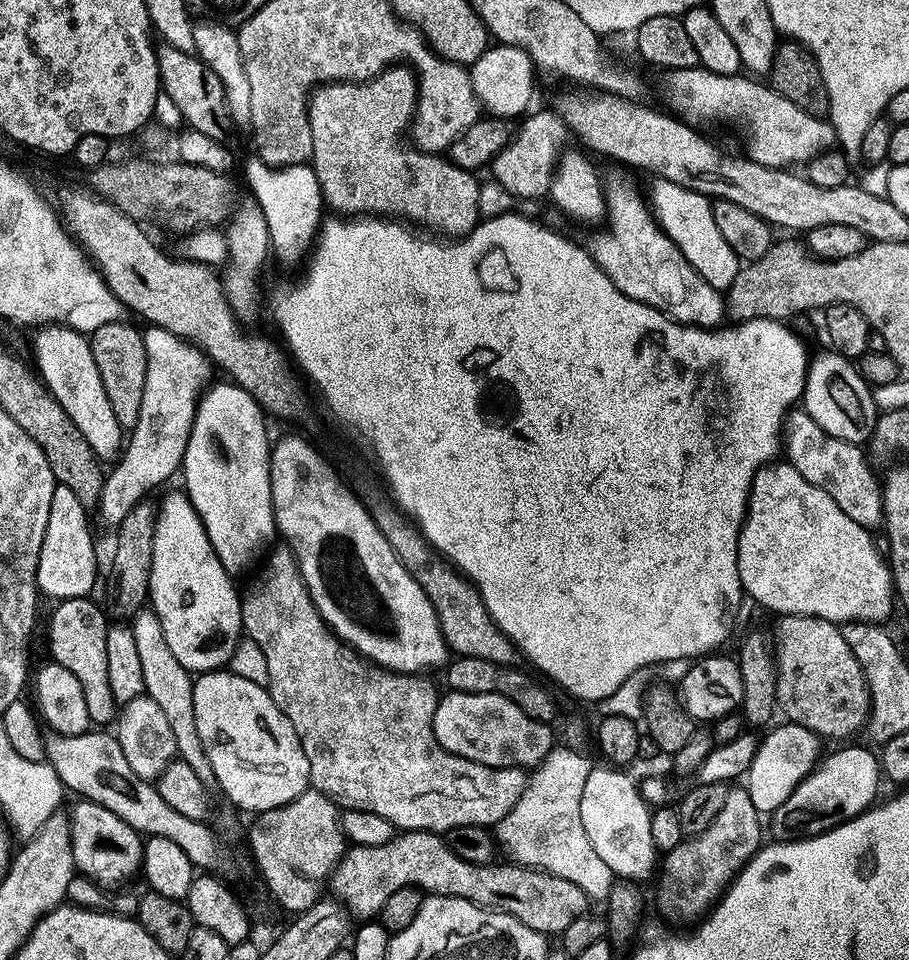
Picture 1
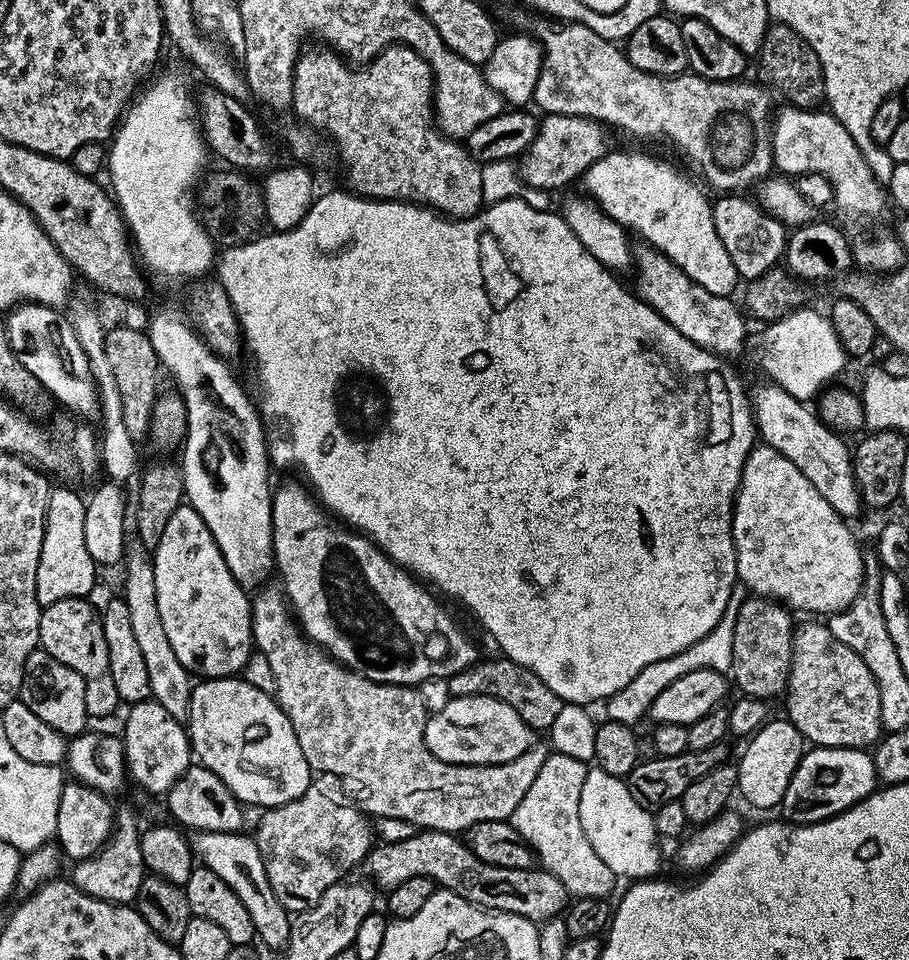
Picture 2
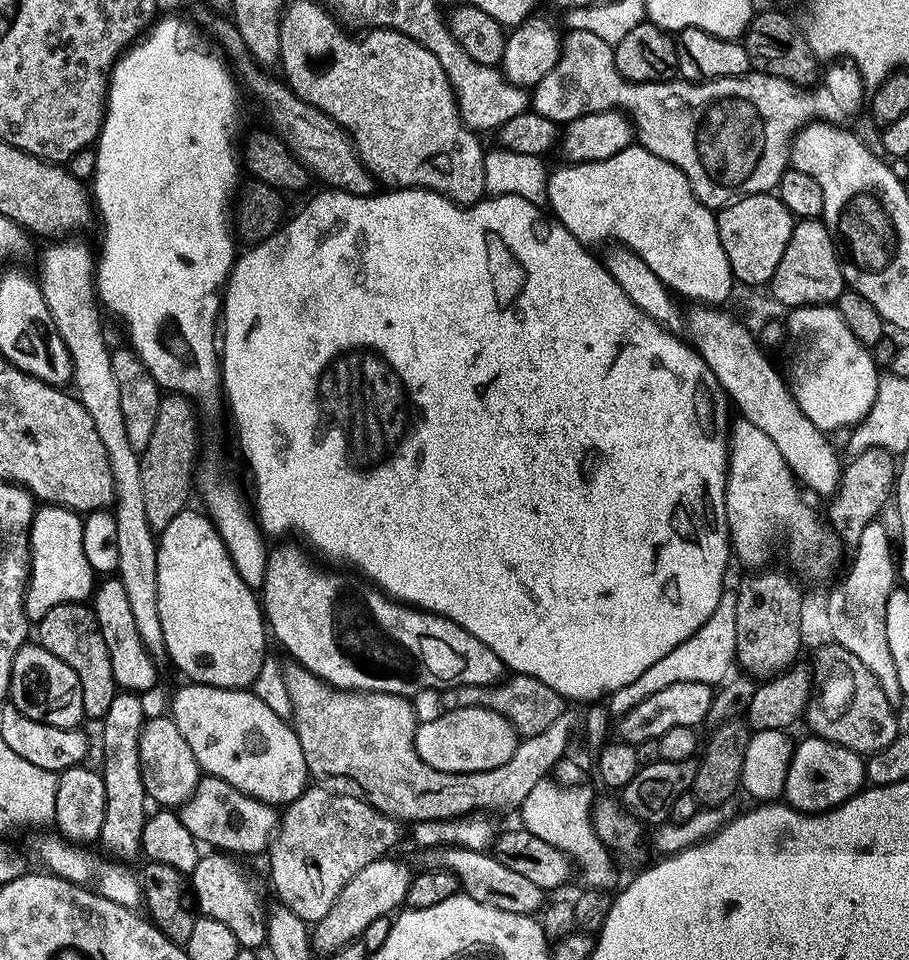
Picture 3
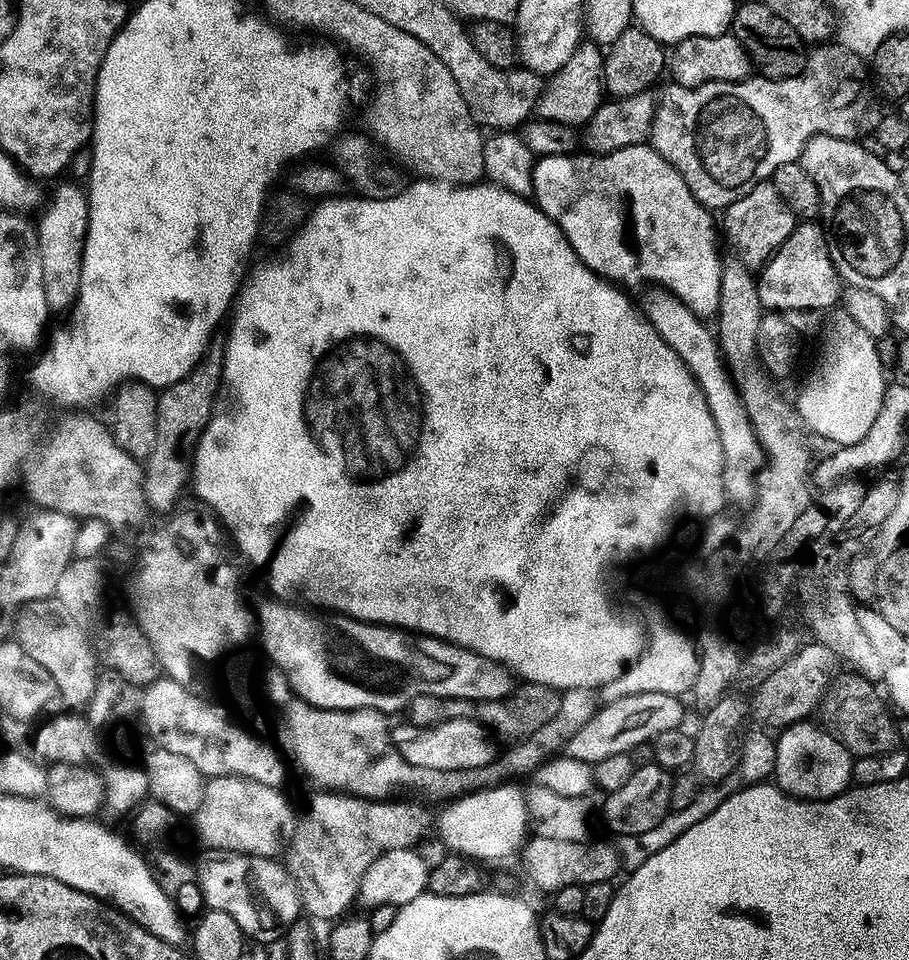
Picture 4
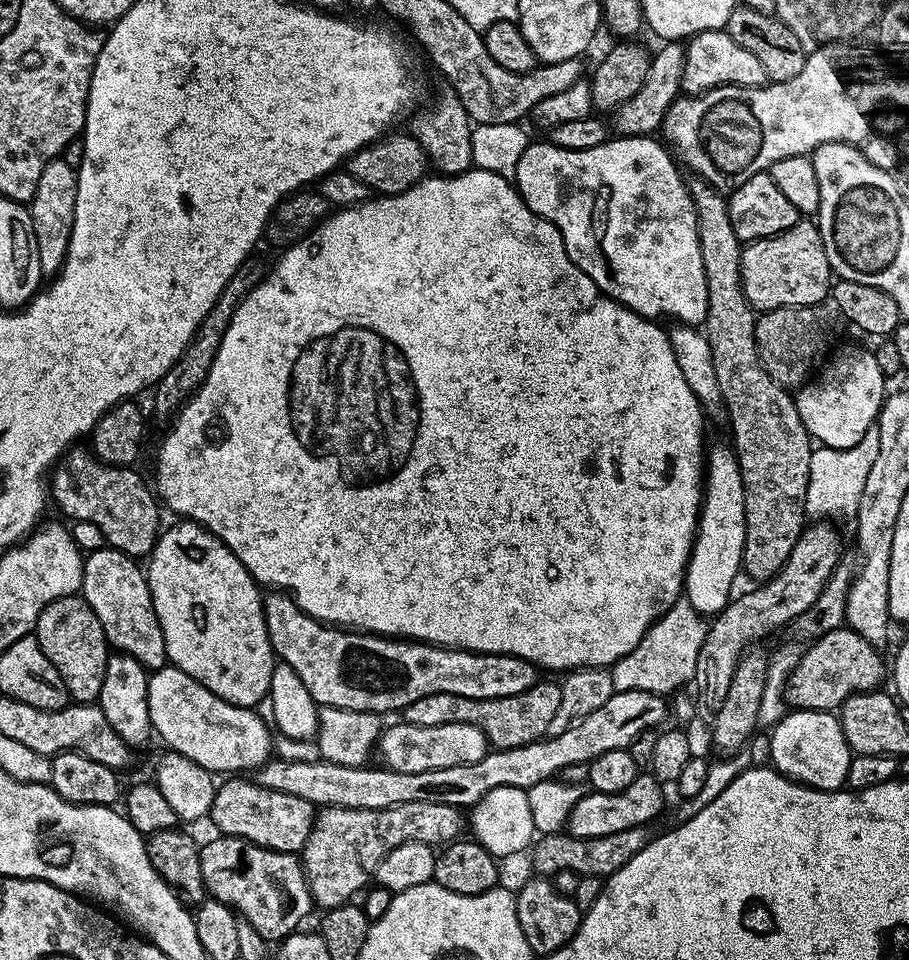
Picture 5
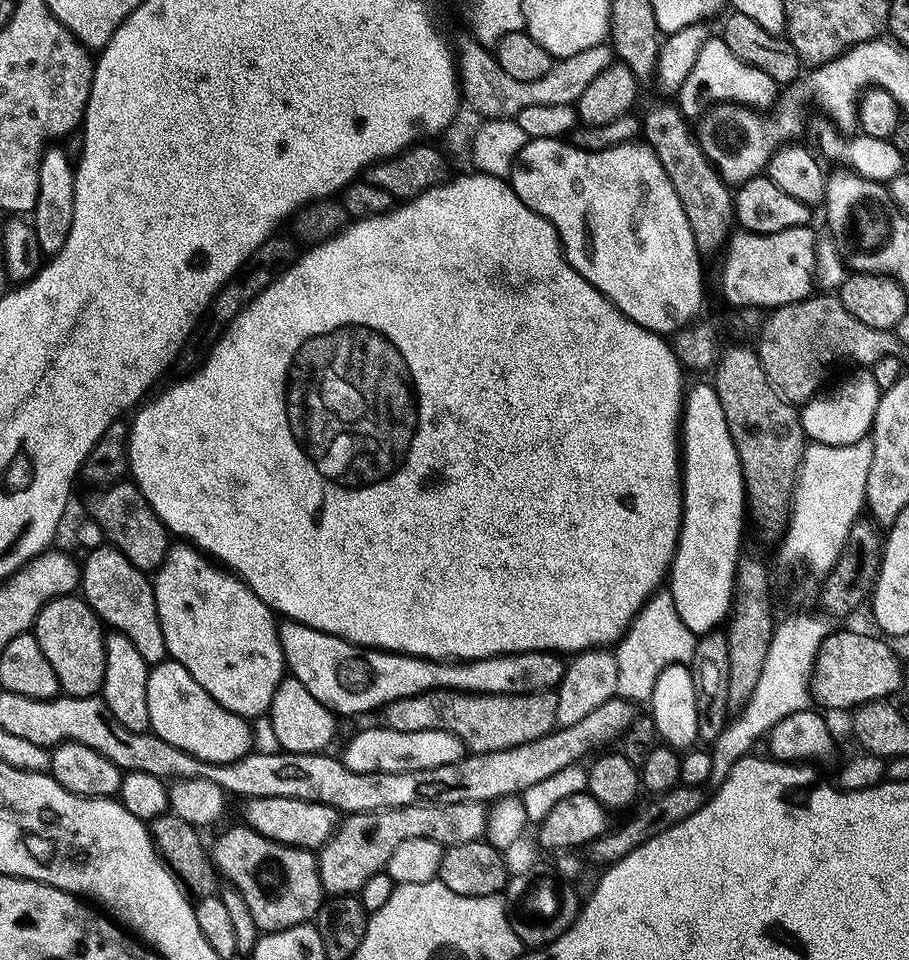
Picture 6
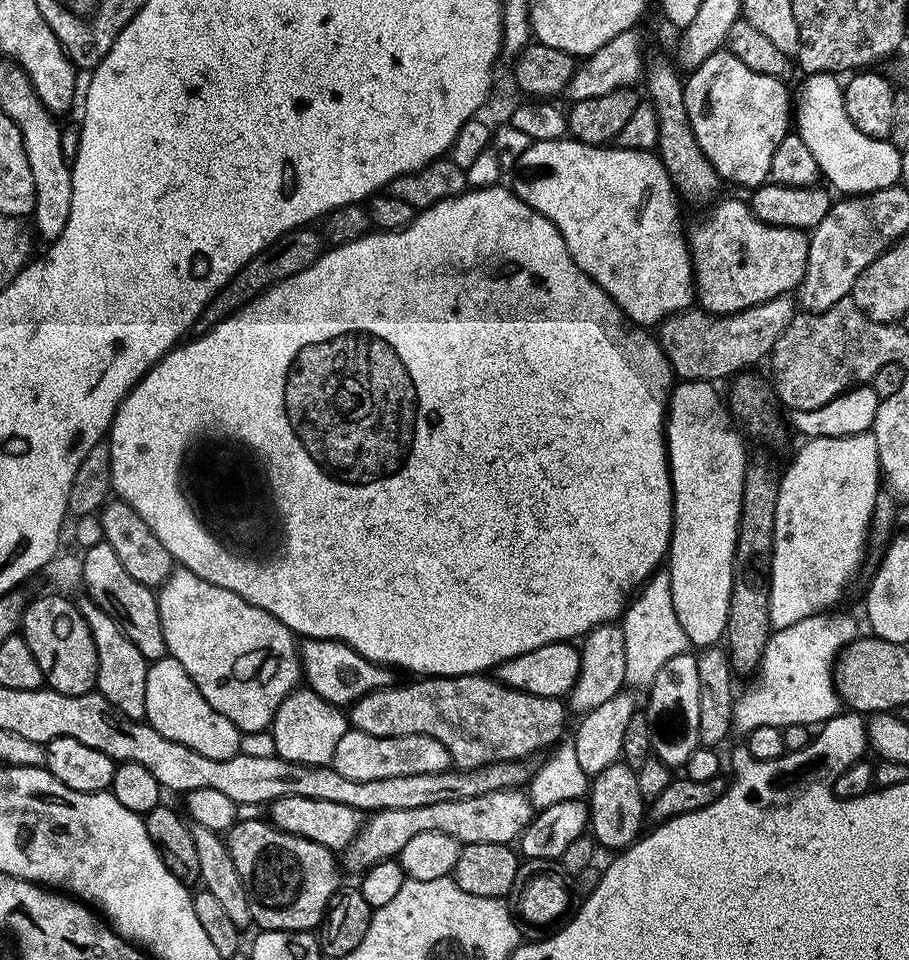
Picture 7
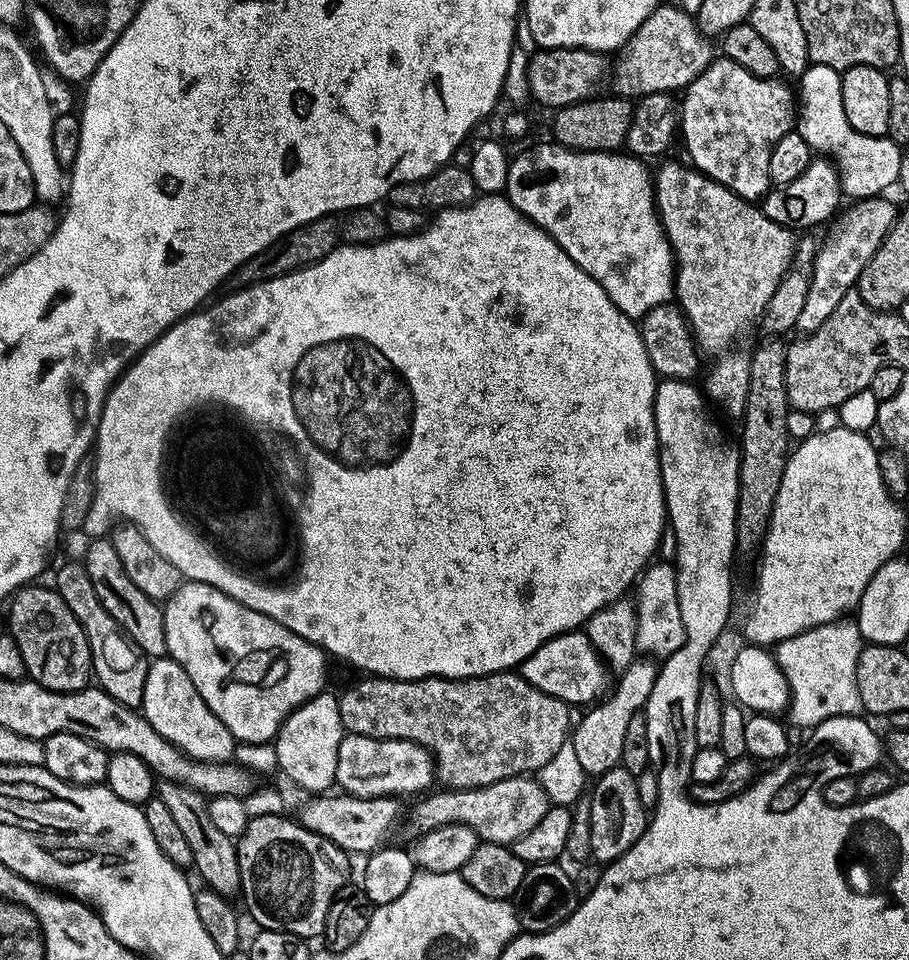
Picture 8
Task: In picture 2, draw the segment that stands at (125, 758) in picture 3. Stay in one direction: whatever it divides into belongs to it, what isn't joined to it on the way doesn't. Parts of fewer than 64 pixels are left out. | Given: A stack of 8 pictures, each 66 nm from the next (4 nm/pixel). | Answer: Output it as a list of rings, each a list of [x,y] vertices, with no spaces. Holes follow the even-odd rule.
[[[117,807],[114,812],[112,835],[107,844],[89,860],[81,860],[75,865],[74,883],[82,894],[90,894],[95,900],[105,900],[111,904],[131,905],[142,886],[146,869],[142,858],[140,833],[142,824],[136,821],[136,812],[132,808]]]

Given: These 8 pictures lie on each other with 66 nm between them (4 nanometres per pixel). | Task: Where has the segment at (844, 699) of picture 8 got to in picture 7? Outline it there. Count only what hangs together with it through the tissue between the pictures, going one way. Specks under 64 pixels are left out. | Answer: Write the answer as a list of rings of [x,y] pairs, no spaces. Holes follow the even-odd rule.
[[[840,611],[819,612],[769,635],[758,669],[760,682],[732,706],[732,727],[737,733],[747,734],[762,726],[781,730],[795,724],[820,726],[842,712],[834,669],[841,651],[857,639],[858,631],[855,618]]]

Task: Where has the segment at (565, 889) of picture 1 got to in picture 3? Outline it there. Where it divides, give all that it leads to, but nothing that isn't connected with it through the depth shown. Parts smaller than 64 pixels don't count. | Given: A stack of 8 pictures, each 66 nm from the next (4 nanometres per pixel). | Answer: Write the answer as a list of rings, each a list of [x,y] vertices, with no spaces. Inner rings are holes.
[[[453,846],[445,847],[440,853],[439,867],[453,872],[463,895],[474,898],[474,902],[482,902],[491,908],[523,916],[539,913],[545,907],[545,889],[534,886],[534,882],[529,882],[527,878],[522,878],[522,874],[510,870],[510,866],[502,866],[502,862],[498,862],[495,855],[487,851]]]

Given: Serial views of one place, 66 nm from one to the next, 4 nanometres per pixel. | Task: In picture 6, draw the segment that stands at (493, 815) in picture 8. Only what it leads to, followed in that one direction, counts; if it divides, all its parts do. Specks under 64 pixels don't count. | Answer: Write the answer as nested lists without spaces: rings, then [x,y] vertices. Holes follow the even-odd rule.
[[[474,802],[415,804],[377,812],[354,812],[339,821],[332,837],[318,849],[320,886],[333,897],[359,893],[360,887],[376,872],[385,871],[390,854],[406,838],[430,838],[442,846],[474,842],[488,830],[489,809]]]

